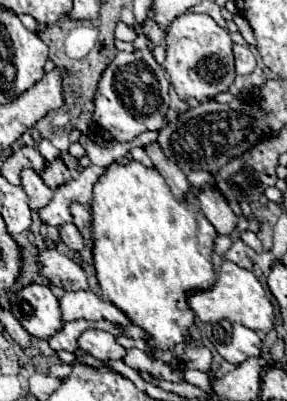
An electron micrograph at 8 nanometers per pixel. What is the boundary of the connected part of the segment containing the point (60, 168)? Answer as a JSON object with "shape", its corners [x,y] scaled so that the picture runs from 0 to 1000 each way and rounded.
{"shape":[[[188,394],[181,404],[160,404],[153,414],[153,429],[146,429],[146,449],[174,464],[174,469],[195,469],[223,454],[237,454],[251,439],[244,439],[244,424],[230,419],[230,409],[216,404],[216,394]]]}

